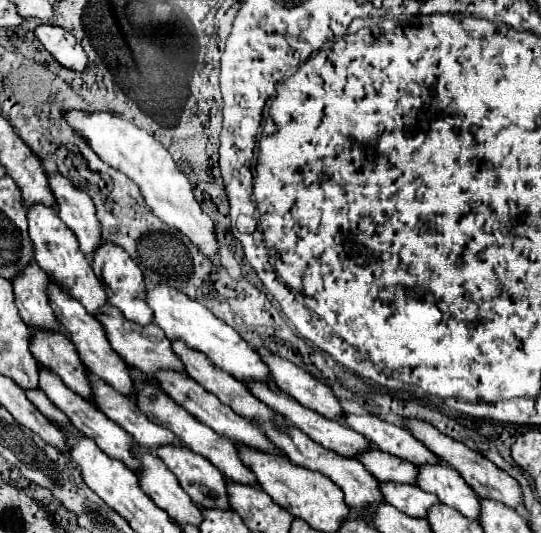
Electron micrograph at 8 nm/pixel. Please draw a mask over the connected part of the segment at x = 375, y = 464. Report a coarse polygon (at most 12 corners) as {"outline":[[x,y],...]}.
{"outline":[[377,448],[357,456],[381,482],[415,484],[419,468]]}

